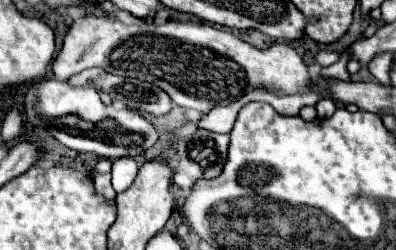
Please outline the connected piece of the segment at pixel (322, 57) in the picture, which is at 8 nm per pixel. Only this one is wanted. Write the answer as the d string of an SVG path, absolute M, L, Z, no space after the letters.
M321 50L321 52L317 52L317 54L315 54L313 64L315 64L315 66L319 66L319 68L327 68L327 66L335 64L341 56L343 56L341 52L327 52L327 50Z

